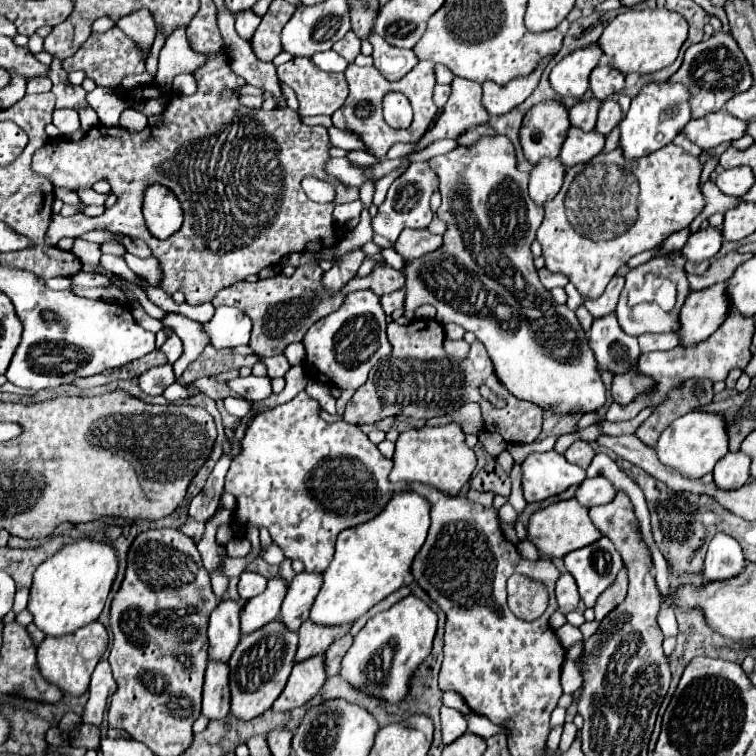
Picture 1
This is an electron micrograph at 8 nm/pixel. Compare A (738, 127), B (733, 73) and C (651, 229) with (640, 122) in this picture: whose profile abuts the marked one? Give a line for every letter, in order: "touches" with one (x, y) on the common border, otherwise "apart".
A: touches (684, 125)
B: touches (691, 94)
C: touches (651, 152)

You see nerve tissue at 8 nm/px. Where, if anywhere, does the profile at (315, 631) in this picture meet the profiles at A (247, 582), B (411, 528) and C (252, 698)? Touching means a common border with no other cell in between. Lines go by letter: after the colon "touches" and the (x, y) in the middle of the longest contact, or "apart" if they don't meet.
A: apart
B: touches (329, 625)
C: touches (297, 646)

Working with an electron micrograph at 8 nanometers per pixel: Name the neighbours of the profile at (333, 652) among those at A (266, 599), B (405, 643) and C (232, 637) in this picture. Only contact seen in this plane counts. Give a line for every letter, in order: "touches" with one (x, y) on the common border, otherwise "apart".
A: apart
B: touches (345, 654)
C: apart

